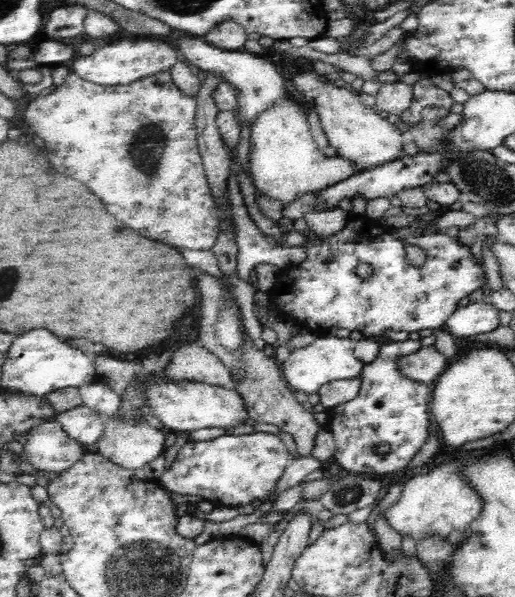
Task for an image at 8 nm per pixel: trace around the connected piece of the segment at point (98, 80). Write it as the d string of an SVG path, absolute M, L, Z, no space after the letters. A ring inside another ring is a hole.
M150 37L147 40L117 39L106 46L96 45L96 50L90 56L75 56L70 63L72 72L80 79L89 83L99 84L103 87L116 87L134 83L134 80L169 70L179 62L179 56L175 48L157 37Z

